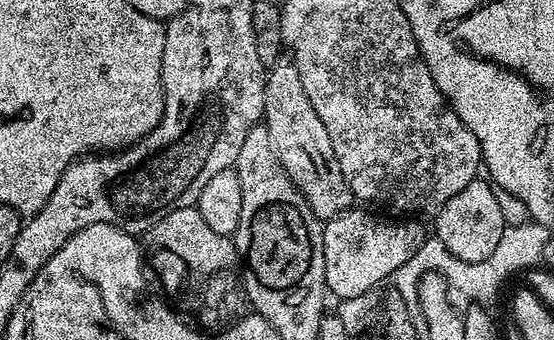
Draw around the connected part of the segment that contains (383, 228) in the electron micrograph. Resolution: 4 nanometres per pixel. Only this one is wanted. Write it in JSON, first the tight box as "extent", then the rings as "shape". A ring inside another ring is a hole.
{"extent":[322,206,424,301],"shape":[[[355,206],[322,225],[324,230],[324,274],[326,275],[326,291],[331,297],[338,296],[339,301],[356,300],[365,297],[365,292],[370,292],[381,280],[389,281],[416,250],[420,250],[424,239],[422,228],[414,218],[394,218],[398,220],[385,220],[382,216],[373,216],[373,211],[362,206]]]}

